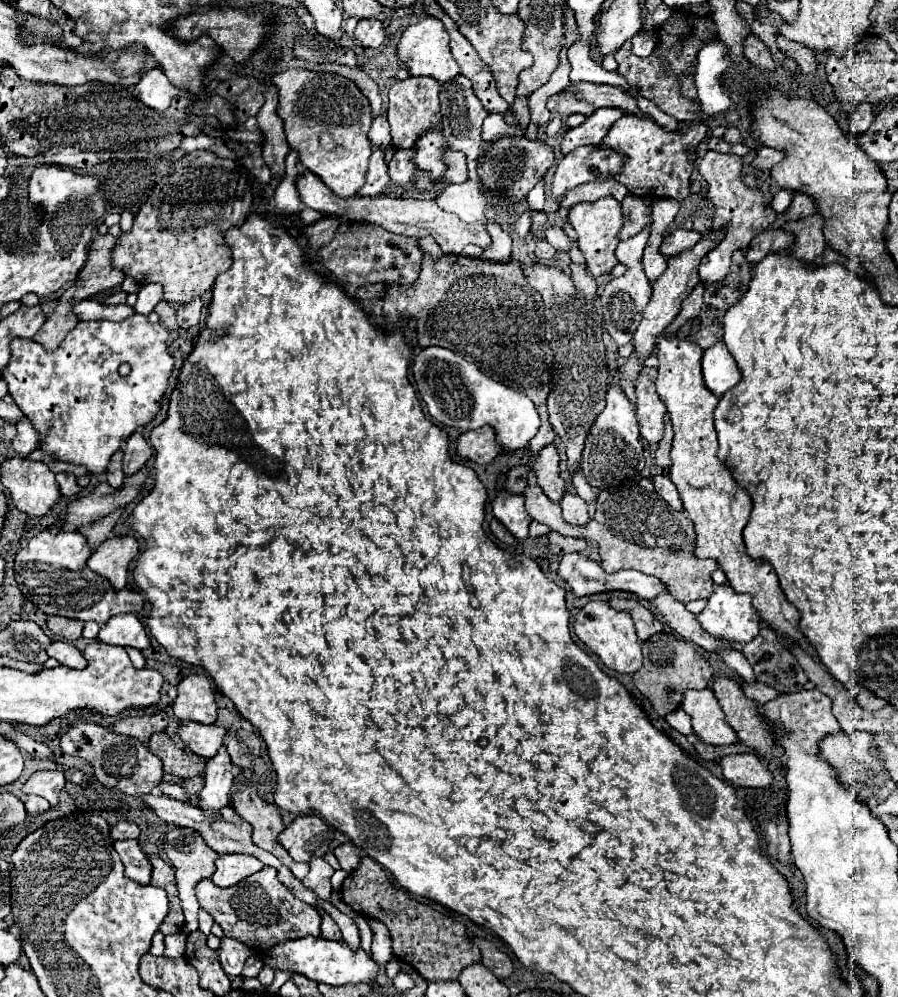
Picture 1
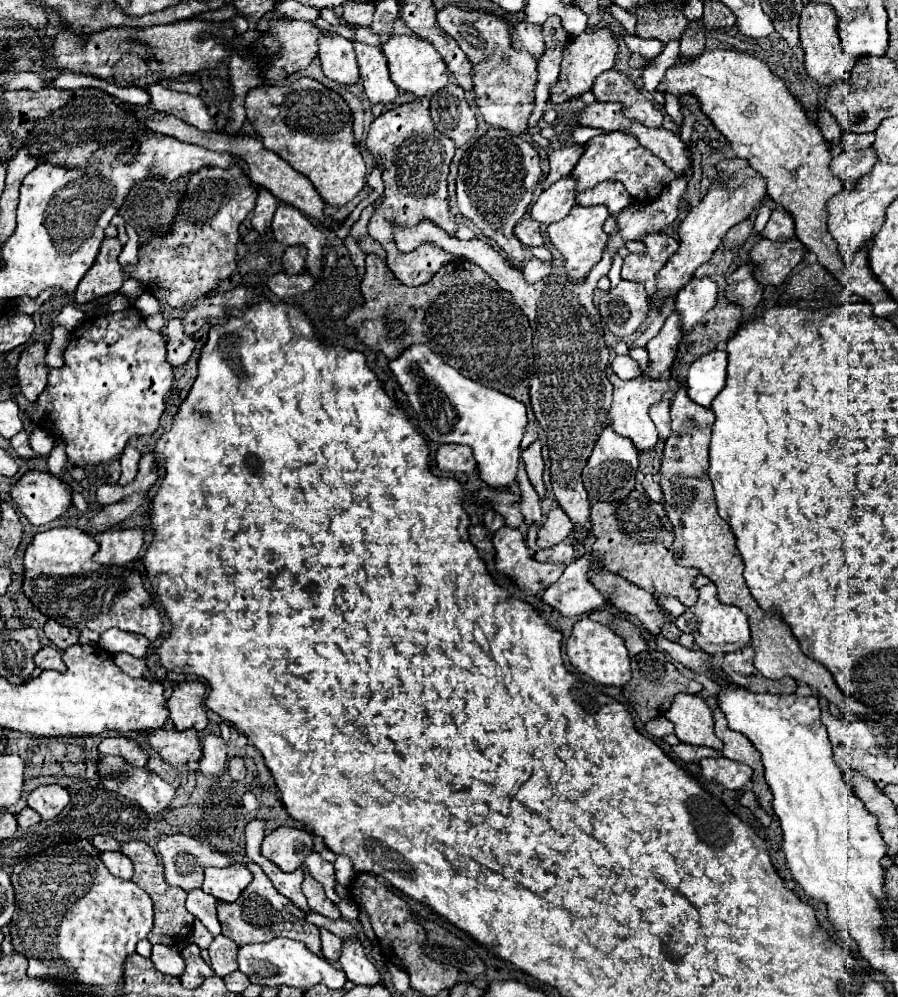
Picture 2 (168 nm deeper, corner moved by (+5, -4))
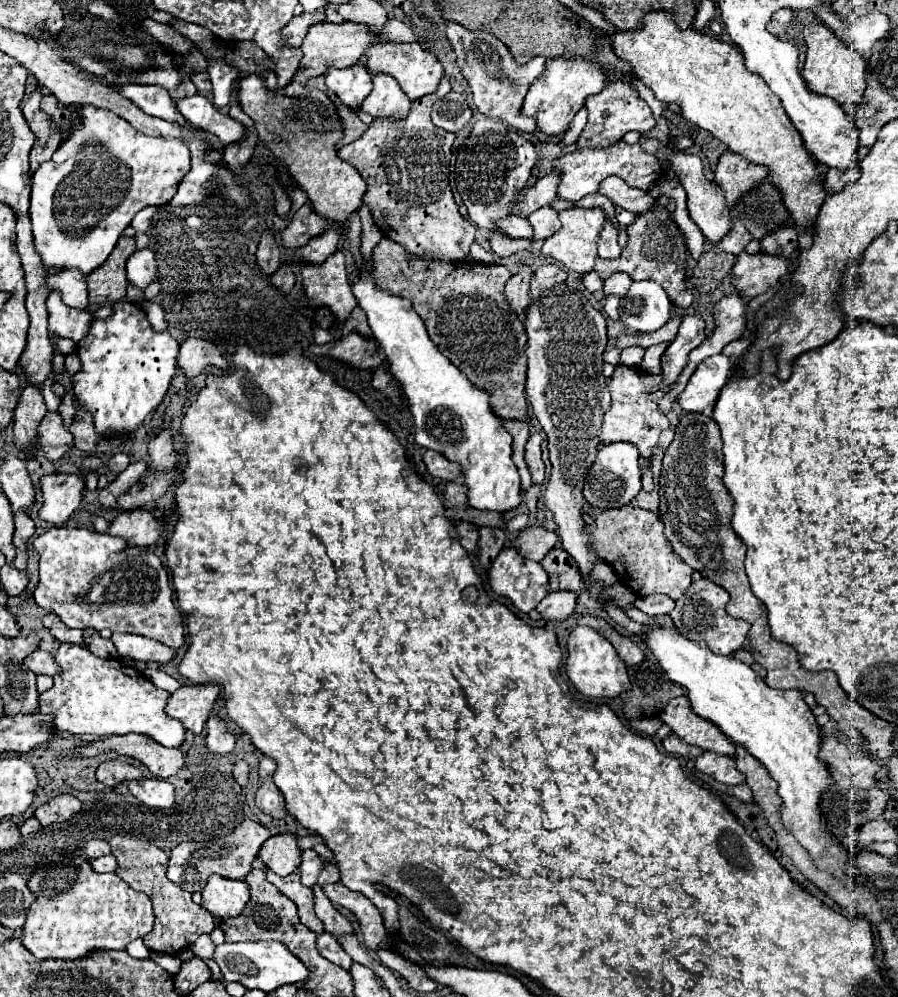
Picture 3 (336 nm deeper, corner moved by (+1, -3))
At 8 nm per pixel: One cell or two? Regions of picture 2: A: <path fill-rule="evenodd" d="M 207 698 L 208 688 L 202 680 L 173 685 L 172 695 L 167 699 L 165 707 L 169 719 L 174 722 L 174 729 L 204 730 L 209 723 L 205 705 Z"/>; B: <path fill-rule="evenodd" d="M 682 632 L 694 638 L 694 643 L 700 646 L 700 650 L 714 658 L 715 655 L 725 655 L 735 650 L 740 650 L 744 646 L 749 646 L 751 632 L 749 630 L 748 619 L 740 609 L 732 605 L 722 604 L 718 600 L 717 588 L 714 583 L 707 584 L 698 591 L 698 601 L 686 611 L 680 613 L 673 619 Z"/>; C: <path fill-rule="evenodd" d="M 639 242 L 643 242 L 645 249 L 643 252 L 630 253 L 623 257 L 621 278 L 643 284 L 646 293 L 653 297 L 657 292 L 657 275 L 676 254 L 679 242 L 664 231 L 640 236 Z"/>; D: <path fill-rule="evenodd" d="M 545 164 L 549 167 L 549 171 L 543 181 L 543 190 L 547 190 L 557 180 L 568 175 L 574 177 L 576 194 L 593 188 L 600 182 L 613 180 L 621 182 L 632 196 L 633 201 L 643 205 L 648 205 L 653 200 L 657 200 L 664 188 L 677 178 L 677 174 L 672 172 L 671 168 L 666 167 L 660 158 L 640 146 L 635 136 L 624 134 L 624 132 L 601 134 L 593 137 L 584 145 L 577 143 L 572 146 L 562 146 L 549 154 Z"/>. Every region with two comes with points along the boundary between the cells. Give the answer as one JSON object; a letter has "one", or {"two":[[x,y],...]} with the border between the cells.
{"A":"one","B":"one","C":"one","D":{"two":[[583,145],[579,158],[570,172],[571,174]]}}

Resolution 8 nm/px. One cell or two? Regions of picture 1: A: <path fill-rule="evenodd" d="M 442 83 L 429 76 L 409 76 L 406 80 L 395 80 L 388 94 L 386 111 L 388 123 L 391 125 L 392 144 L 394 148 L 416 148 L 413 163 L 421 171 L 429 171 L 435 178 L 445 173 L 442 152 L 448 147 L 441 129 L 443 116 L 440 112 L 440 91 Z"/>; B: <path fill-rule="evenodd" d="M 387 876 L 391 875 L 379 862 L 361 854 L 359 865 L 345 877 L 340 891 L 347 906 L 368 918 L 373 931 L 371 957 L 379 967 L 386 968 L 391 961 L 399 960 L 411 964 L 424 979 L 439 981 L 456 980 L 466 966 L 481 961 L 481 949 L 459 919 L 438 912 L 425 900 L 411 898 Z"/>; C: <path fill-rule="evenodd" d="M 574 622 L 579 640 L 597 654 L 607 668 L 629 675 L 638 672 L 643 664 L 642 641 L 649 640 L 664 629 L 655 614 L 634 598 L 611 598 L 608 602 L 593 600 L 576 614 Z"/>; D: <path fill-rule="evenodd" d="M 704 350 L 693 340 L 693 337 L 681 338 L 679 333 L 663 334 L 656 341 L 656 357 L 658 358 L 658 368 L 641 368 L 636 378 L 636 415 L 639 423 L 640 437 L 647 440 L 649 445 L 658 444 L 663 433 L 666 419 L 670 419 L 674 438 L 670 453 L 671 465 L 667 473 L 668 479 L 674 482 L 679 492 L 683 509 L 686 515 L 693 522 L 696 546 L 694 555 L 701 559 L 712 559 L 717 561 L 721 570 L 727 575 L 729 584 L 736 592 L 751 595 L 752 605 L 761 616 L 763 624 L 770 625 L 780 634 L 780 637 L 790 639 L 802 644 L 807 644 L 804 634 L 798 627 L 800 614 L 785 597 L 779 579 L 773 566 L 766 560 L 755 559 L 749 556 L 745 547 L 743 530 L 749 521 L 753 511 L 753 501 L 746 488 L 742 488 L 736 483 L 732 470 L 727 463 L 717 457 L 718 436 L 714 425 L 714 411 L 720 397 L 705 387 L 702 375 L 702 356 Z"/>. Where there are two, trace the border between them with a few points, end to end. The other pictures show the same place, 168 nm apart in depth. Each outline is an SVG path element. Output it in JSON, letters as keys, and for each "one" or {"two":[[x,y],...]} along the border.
{"A":{"two":[[440,128],[425,131],[416,140],[414,146]]},"B":{"two":[[368,919],[371,918],[379,921],[387,929],[391,943],[390,948],[396,959]]},"C":{"two":[[608,602],[611,607],[625,610],[628,613],[634,624],[636,634],[642,640]]},"D":{"two":[[658,368],[654,383],[660,400],[665,406],[667,417]]}}

